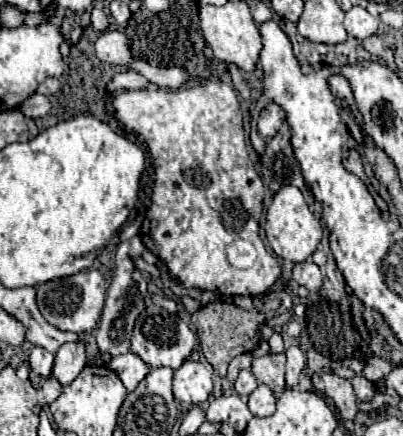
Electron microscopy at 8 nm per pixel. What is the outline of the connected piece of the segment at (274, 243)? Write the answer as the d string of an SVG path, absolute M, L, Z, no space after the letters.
M282 186L274 194L274 200L272 200L268 214L266 214L266 228L264 230L266 230L266 238L268 238L268 244L272 246L272 250L282 260L290 260L294 264L310 258L322 240L322 224L310 212L308 204L304 202L302 192L296 186Z

